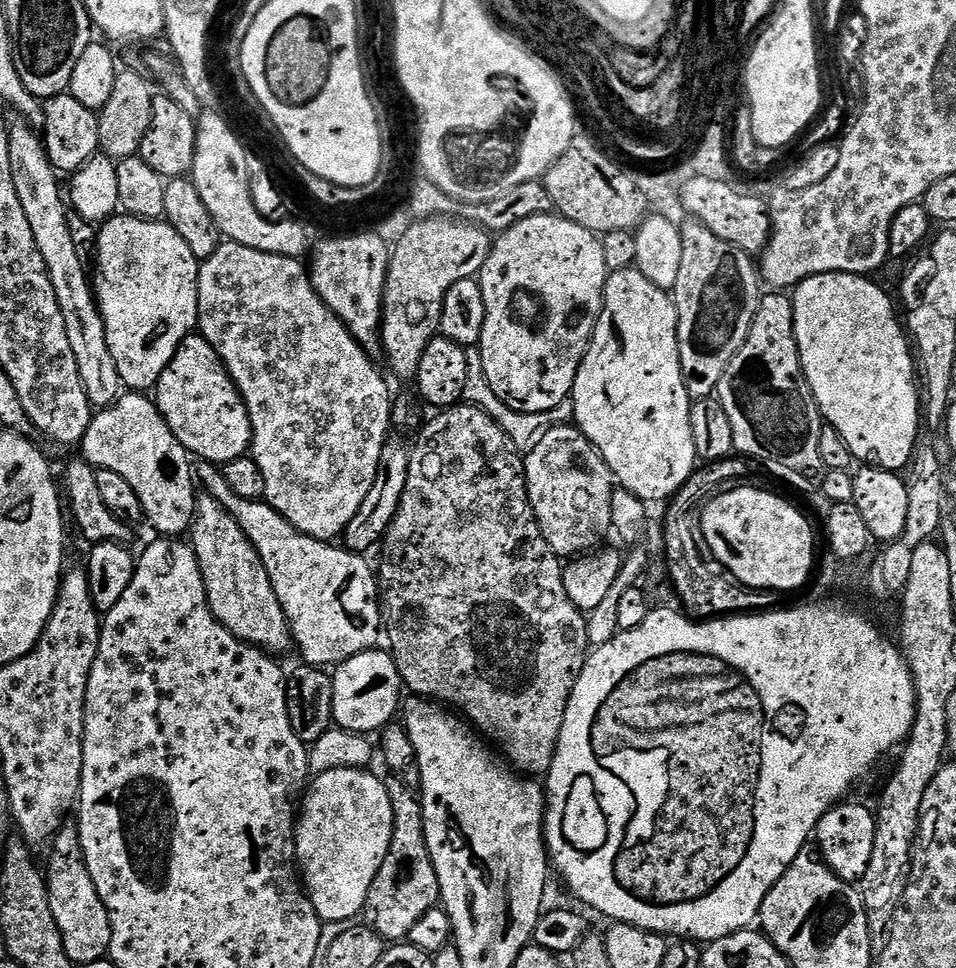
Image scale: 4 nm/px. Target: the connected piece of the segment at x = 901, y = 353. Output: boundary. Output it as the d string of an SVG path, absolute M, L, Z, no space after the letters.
M845 272L818 274L817 276L805 278L802 283L796 285L791 293L792 305L794 306L794 334L798 342L802 370L806 374L806 382L810 382L810 390L818 402L821 416L824 417L827 423L834 426L834 430L838 430L838 434L842 434L842 438L846 438L846 446L850 446L853 457L857 461L864 460L860 462L873 468L885 468L888 472L899 473L901 470L904 470L900 468L906 467L908 463L911 465L914 460L916 435L918 434L919 420L922 413L921 389L918 385L916 386L918 368L914 363L914 352L910 347L910 340L906 335L905 325L902 323L901 317L900 320L896 317L896 308L892 305L891 298L872 280L875 279L868 276L846 274Z

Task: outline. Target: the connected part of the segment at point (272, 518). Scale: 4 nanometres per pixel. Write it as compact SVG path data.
M201 463L198 480L203 491L226 508L257 548L285 611L295 647L300 647L299 659L303 663L313 668L335 666L360 652L375 649L379 640L381 643L382 597L378 576L361 553L302 534L264 500L238 498L217 465Z

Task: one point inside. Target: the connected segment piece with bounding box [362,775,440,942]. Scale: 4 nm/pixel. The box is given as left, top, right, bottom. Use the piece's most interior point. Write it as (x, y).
(406, 885)

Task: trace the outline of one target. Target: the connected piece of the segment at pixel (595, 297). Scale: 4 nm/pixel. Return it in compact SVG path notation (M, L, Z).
M559 214L531 216L510 226L495 237L490 254L478 273L482 302L486 302L486 322L482 326L482 338L478 347L482 354L482 370L486 370L486 382L490 382L490 390L494 390L494 394L498 394L498 398L502 398L506 406L519 412L538 414L546 410L554 410L554 406L565 403L571 397L574 378L584 361L584 354L588 351L588 344L592 340L592 332L596 329L600 312L604 308L604 287L610 273L606 266L606 258L602 258L600 241L601 237L597 233L586 230Z

